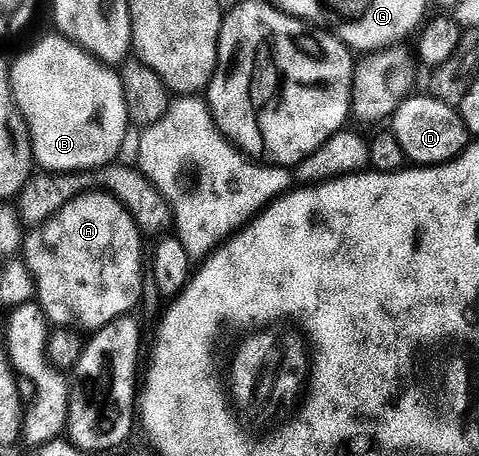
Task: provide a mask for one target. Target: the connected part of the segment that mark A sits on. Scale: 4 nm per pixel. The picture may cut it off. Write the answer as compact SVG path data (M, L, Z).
M104 191L81 193L74 201L64 205L50 221L46 221L44 225L40 226L39 232L30 233L33 234L30 237L28 234L23 241L23 261L36 281L35 297L40 304L41 312L54 326L77 327L73 325L82 325L83 328L89 329L88 331L96 331L103 328L104 325L110 325L112 321L117 321L134 312L133 308L141 301L141 241L143 242L143 234L138 229L135 219L126 211L123 203L117 201L116 197L112 197L110 193Z

